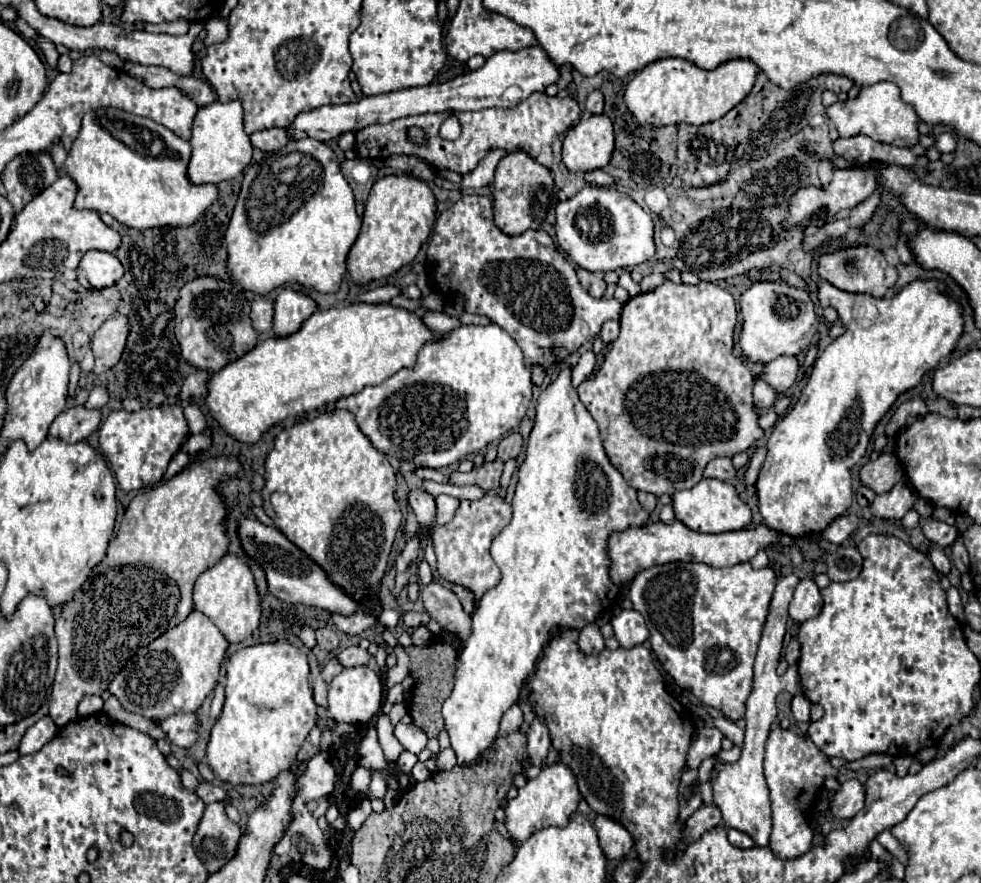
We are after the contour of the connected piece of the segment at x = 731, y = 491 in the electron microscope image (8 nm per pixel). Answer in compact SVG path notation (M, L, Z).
M701 479L689 491L677 491L675 501L675 519L699 533L723 533L751 527L751 509L739 499L739 493L731 483L719 479Z

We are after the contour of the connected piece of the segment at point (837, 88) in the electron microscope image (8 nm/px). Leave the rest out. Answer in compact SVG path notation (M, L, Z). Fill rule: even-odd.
M837 75L825 77L825 89L833 93L847 93L851 87L853 87L853 81L849 81L847 77L837 77Z

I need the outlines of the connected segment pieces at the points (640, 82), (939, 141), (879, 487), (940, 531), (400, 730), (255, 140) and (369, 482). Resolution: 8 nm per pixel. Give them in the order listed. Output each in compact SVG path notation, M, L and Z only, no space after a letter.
M659 59L637 71L629 81L623 101L643 127L663 125L705 125L721 119L741 103L755 83L757 67L749 59L731 59L713 71L703 71L687 59Z
M941 133L941 135L937 135L937 139L935 139L935 149L939 151L939 153L953 153L955 151L955 137L951 135L951 133Z
M883 453L875 461L867 461L859 469L859 479L875 493L887 493L903 477L899 459L893 453Z
M929 519L929 521L925 523L925 527L923 527L923 535L925 535L929 541L933 541L933 543L937 543L937 545L941 545L941 547L949 547L949 545L955 543L955 539L957 539L961 533L959 533L959 529L953 527L953 525L947 525L947 523L937 521L937 519Z
M397 723L395 727L393 727L393 733L395 733L395 737L399 739L399 743L407 749L407 751L411 751L411 753L415 753L415 755L419 755L423 749L425 749L425 745L427 745L427 735L419 729L419 727L415 727L415 725L405 725L405 723Z
M267 129L251 135L253 147L259 147L261 151L281 151L289 141L291 137L287 129Z
M349 411L319 413L283 429L275 437L275 447L265 459L263 501L271 505L275 527L303 553L307 553L353 601L365 607L365 615L379 617L379 585L387 569L389 551L401 525L401 511L395 501L395 473L383 453L371 447L371 441L359 431Z

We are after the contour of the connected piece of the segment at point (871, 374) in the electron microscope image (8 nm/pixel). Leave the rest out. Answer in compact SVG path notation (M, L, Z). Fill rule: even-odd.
M915 279L893 297L881 299L865 293L847 293L827 281L819 281L817 297L823 307L831 305L837 309L845 333L819 353L799 401L789 413L777 419L767 443L767 459L755 485L759 511L767 527L791 537L821 533L849 509L853 501L851 467L867 451L877 421L903 391L915 387L927 371L933 371L953 353L965 325L961 303L947 293L947 285L939 279Z

